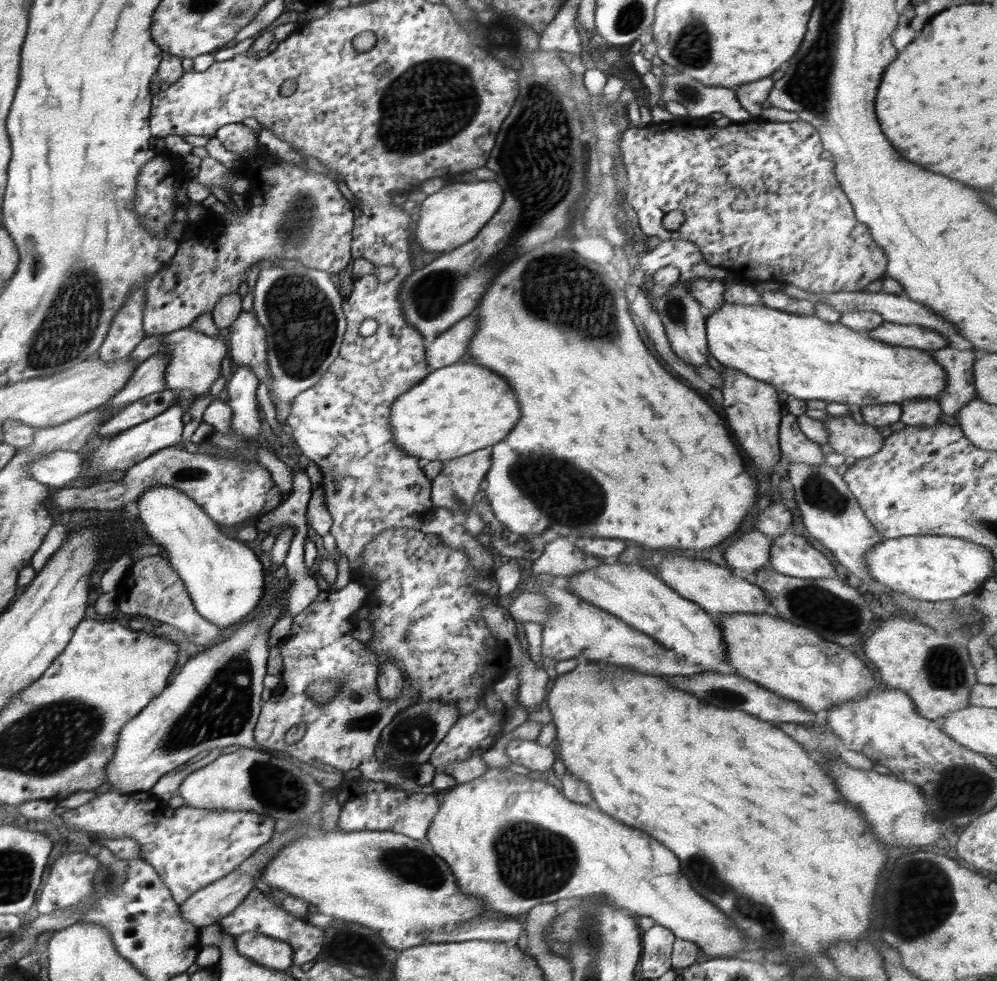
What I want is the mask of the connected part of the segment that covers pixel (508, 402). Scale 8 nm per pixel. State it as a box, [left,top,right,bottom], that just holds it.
[390,362,520,461]

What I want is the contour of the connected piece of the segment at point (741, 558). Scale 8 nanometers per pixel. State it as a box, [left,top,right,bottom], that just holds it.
[724,529,774,574]

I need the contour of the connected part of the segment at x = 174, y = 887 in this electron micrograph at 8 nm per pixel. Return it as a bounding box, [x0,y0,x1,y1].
[60,790,279,906]

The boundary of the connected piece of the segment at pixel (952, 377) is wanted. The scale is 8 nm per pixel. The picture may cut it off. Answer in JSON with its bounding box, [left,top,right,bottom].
[934,346,976,417]

